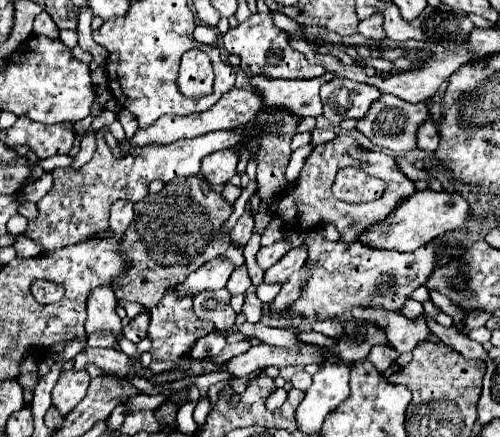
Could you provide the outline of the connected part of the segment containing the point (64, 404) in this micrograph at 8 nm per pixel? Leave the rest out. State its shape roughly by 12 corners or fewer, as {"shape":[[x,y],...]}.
{"shape":[[73,369],[53,387],[61,417],[85,397],[89,379]]}

